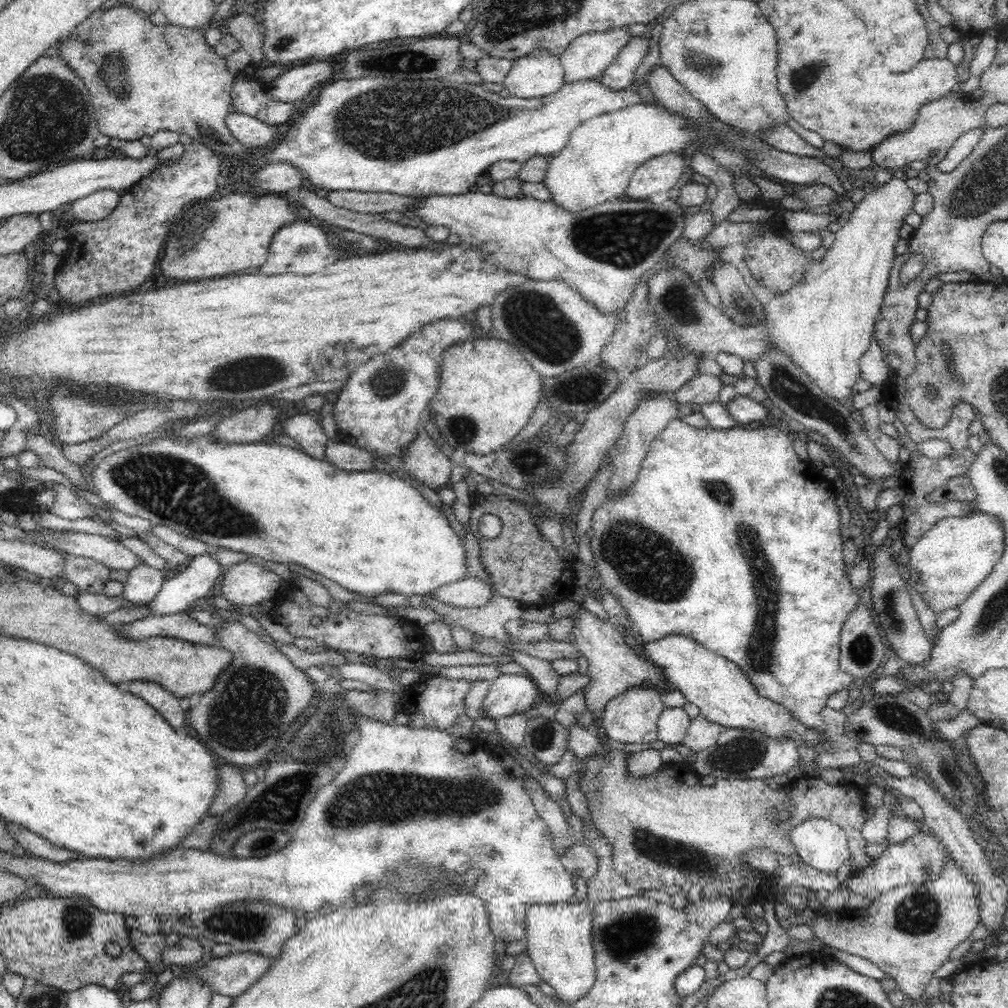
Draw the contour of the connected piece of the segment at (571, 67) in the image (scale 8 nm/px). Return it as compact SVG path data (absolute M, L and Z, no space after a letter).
M627 28L614 32L592 32L576 38L559 57L564 71L564 83L594 80L616 60L630 38Z

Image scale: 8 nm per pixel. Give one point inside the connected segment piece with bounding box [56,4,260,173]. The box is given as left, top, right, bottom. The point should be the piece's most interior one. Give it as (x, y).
(142, 78)

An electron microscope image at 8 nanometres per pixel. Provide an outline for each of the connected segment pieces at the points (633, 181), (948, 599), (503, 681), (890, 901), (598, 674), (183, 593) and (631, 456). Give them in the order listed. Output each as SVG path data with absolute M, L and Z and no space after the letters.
M672 152L648 160L632 175L624 199L646 201L652 194L668 192L676 186L686 163L687 158Z
M974 513L972 515L964 515L960 518L953 518L950 516L948 518L944 518L940 520L931 530L928 530L921 538L916 542L916 544L910 546L908 548L908 564L904 571L900 571L903 577L902 580L906 582L906 586L911 586L916 590L916 592L922 597L923 601L926 605L929 606L931 611L935 614L935 616L940 616L946 610L958 609L960 605L988 578L990 572L994 566L1000 561L1000 558L1003 556L1004 550L1004 530L1001 528L1001 523L999 520L995 520L995 518L991 518L991 516Z
M528 674L500 675L490 685L483 700L483 711L492 721L527 710L538 694L536 684Z
M946 849L936 880L893 888L867 907L829 910L810 926L822 944L872 962L915 1004L924 999L924 992L937 970L950 959L950 952L968 940L981 922L980 909L976 885Z
M582 605L576 610L572 610L572 612L564 614L564 618L570 619L574 624L570 641L576 643L579 654L584 656L589 664L589 683L580 691L584 691L587 708L592 711L594 733L596 733L594 737L598 739L598 743L602 747L600 755L605 759L611 751L610 745L608 745L609 737L602 726L601 720L608 702L615 696L626 692L628 688L640 684L640 682L641 684L655 684L662 694L670 688L655 664L645 655L634 653L629 641L618 632L618 629L609 620L600 619Z
M205 553L196 556L194 560L190 562L190 566L188 566L182 574L174 575L169 579L166 578L164 584L160 586L160 590L156 592L156 596L152 596L152 600L148 600L146 604L133 604L133 602L129 602L129 600L125 599L124 604L122 604L120 608L134 613L147 611L148 614L146 617L150 616L150 614L154 616L166 616L188 612L190 608L206 602L213 593L213 585L216 585L221 577L222 570L220 564L218 564L210 554Z
M666 393L659 397L646 397L640 401L631 417L628 417L628 420L625 422L624 432L617 440L610 455L613 459L614 470L606 487L606 497L609 502L612 502L613 498L624 497L630 494L630 489L639 475L652 441L666 428L668 422L678 418L676 416L678 404L674 403L672 398L674 398L672 393Z

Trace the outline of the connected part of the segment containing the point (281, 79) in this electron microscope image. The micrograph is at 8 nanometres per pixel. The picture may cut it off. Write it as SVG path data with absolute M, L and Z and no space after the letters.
M327 60L306 61L297 66L290 66L274 79L267 94L276 101L298 103L318 90L322 82L332 76L332 72L332 65Z

